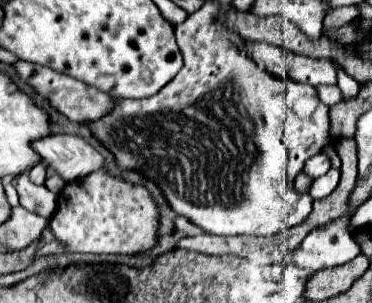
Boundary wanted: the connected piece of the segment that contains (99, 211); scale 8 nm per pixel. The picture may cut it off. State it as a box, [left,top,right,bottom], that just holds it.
[51,171,157,253]

